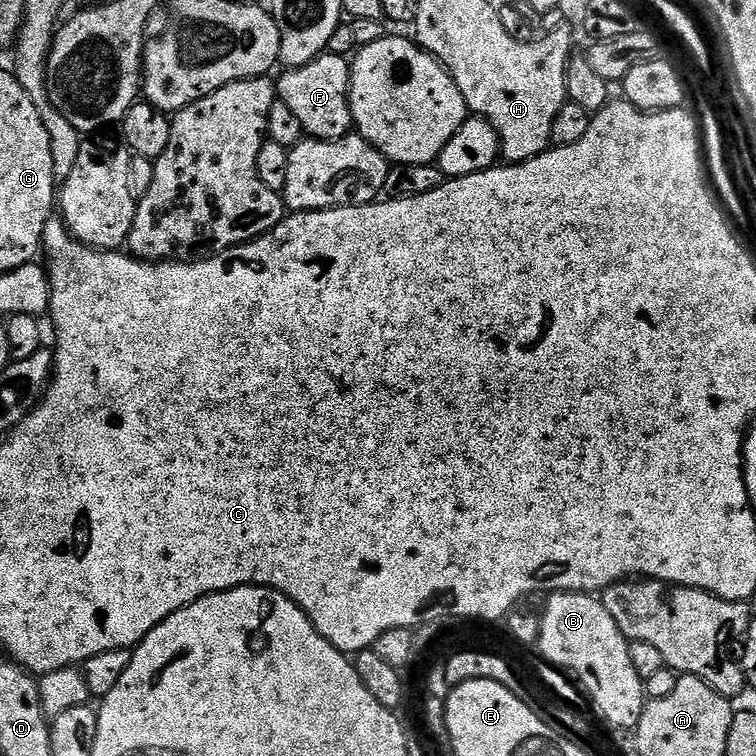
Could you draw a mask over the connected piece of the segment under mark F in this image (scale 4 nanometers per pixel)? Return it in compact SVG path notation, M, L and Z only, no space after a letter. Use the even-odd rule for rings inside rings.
M325 54L314 58L314 62L306 66L290 68L281 73L280 80L275 81L279 103L290 106L290 111L298 117L298 122L302 122L304 131L309 137L318 140L341 140L343 136L353 131L352 111L348 101L348 83L352 77L352 69L345 57Z

